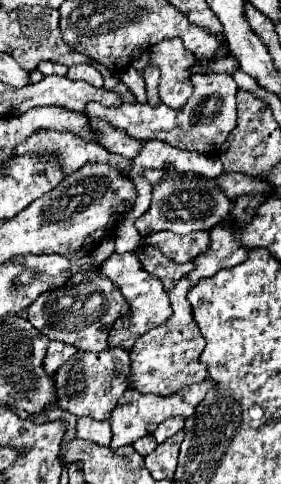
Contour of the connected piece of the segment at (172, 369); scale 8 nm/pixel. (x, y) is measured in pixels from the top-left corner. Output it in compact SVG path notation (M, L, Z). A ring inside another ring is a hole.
M183 278L169 292L173 316L163 326L157 326L149 334L141 336L137 340L137 344L133 346L133 350L129 352L131 354L131 374L133 374L131 386L137 388L137 392L171 396L171 394L179 392L181 388L203 382L207 378L207 368L205 368L205 364L199 362L205 340L193 320L191 304L187 302L189 288L191 288L191 282L187 278Z

